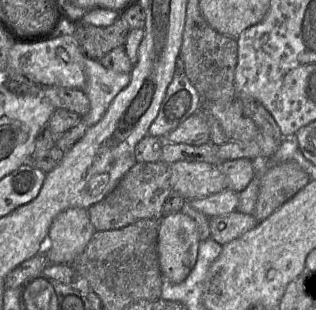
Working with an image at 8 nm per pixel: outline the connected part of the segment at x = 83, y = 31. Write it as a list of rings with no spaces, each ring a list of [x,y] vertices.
[[[123,18],[108,26],[85,24],[74,29],[74,40],[86,58],[98,61],[112,49],[122,47],[130,30]]]

